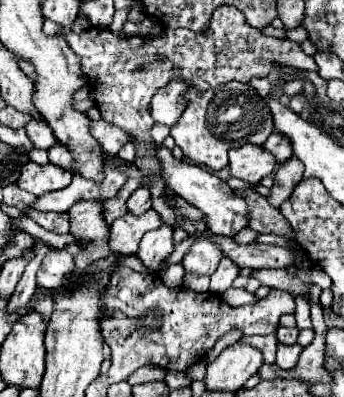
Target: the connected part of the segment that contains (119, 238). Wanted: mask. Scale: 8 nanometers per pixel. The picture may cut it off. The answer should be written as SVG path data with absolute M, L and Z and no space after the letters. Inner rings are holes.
M149 209L143 215L123 215L111 225L111 247L123 255L133 255L139 249L141 237L149 229L157 229L161 225L161 217L157 211Z

